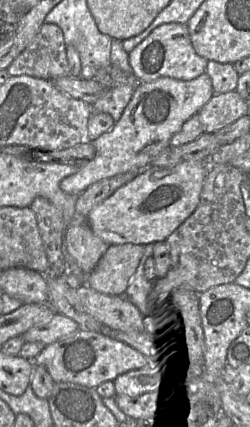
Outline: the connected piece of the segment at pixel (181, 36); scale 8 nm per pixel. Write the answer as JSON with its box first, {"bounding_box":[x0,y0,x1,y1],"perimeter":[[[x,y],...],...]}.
{"bounding_box":[129,23,208,83],"perimeter":[[[168,23],[154,29],[129,53],[129,64],[138,83],[169,77],[182,81],[197,78],[206,71],[208,60],[199,56],[192,45],[187,24]]]}

